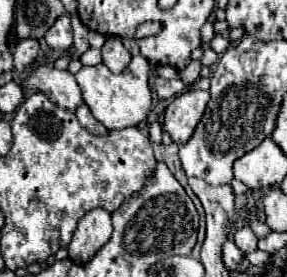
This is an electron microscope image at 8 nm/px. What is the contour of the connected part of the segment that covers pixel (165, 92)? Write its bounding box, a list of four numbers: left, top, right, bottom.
[155,78,185,98]

